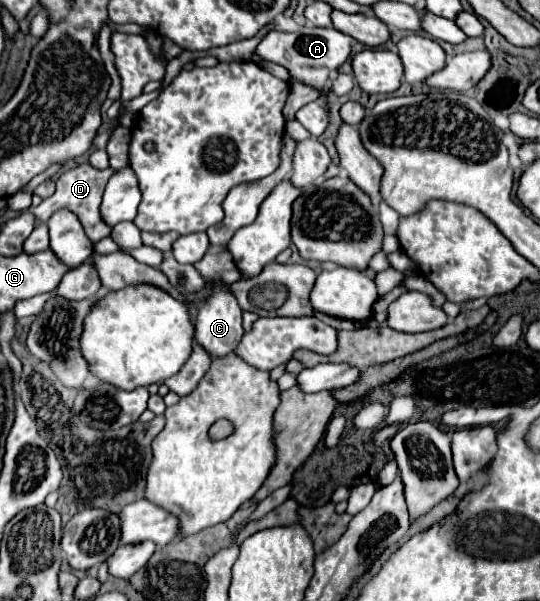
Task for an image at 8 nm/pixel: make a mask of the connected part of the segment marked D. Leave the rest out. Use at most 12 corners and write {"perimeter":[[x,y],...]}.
{"perimeter":[[89,163],[63,171],[57,189],[27,211],[47,223],[55,211],[79,217],[95,243],[111,233],[99,215],[113,169]]}

